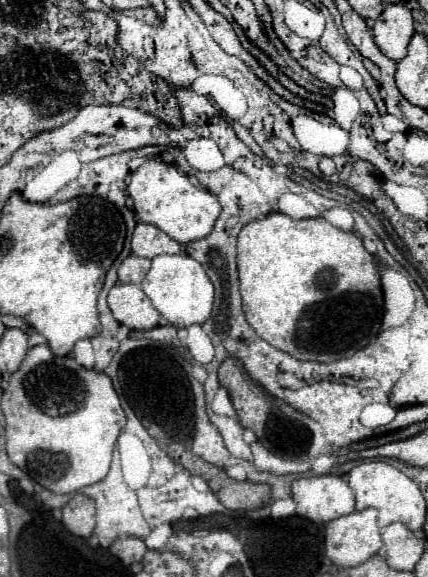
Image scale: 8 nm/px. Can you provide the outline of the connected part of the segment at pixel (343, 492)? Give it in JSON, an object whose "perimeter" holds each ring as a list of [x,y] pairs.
{"perimeter":[[[322,474],[292,482],[296,514],[316,524],[354,512],[354,492],[344,476]]]}

